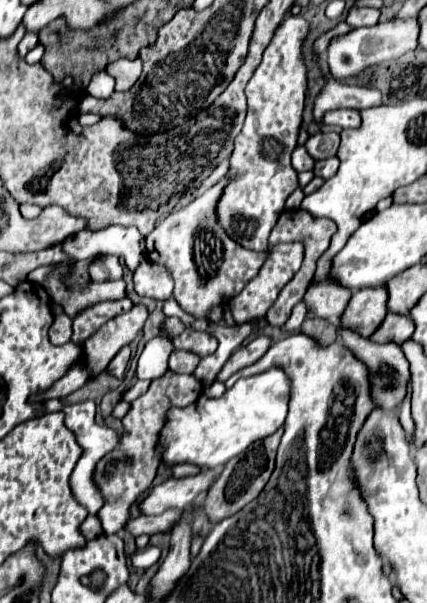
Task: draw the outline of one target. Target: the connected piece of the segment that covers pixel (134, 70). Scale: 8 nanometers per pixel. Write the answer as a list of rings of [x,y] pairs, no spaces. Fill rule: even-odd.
[[[116,60],[112,64],[112,76],[115,80],[115,91],[124,92],[129,90],[142,74],[142,60]]]

